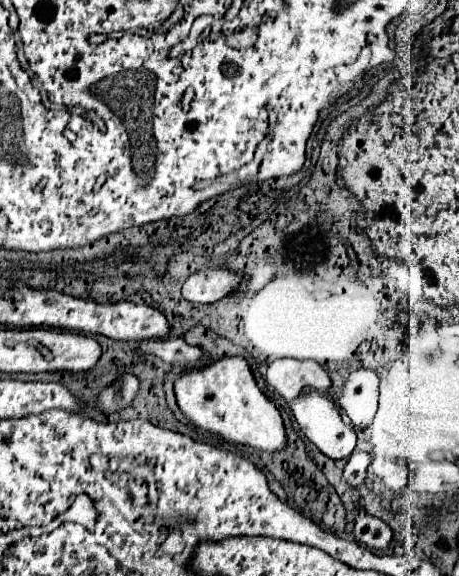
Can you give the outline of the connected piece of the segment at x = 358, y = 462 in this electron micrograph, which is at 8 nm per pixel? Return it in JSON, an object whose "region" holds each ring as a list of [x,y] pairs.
{"region":[[[353,452],[347,460],[347,466],[345,466],[345,472],[343,472],[343,478],[347,480],[347,484],[351,486],[359,486],[363,484],[365,480],[365,474],[367,474],[367,466],[369,466],[369,456],[365,452]]]}

